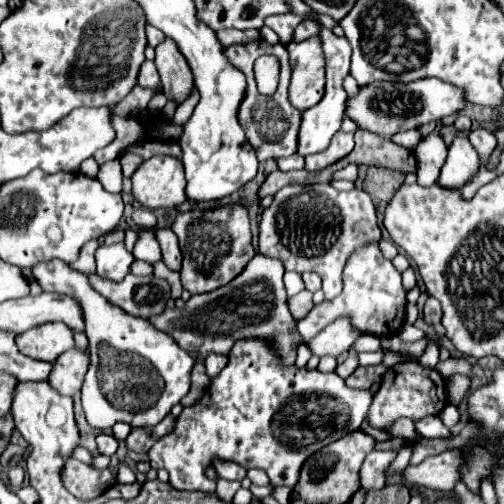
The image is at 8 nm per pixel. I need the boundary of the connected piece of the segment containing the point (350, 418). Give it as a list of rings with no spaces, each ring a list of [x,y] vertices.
[[[242,338],[232,346],[228,358],[230,360],[226,368],[210,380],[204,398],[196,406],[184,408],[176,420],[176,428],[170,434],[162,436],[148,452],[150,466],[154,470],[166,468],[170,472],[170,484],[178,490],[214,494],[216,482],[208,480],[204,476],[204,470],[216,456],[222,460],[234,460],[236,464],[254,464],[244,468],[260,468],[270,476],[274,486],[294,488],[302,462],[326,444],[346,436],[346,432],[358,430],[364,416],[368,414],[372,402],[370,390],[350,390],[336,372],[324,374],[316,368],[296,368],[296,364],[282,366],[274,340]]]

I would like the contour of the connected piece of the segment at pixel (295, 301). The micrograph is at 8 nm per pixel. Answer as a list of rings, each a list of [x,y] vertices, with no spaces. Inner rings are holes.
[[[304,290],[304,292],[288,298],[288,306],[290,306],[290,314],[294,316],[294,320],[302,320],[314,308],[314,304],[312,304],[312,292]]]

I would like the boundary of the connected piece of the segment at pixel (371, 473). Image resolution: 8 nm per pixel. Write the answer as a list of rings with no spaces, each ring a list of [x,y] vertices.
[[[372,450],[362,466],[362,488],[380,490],[386,486],[386,470],[396,458],[396,450]]]

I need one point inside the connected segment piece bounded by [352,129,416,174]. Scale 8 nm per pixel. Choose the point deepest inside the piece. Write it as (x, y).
(381, 152)

